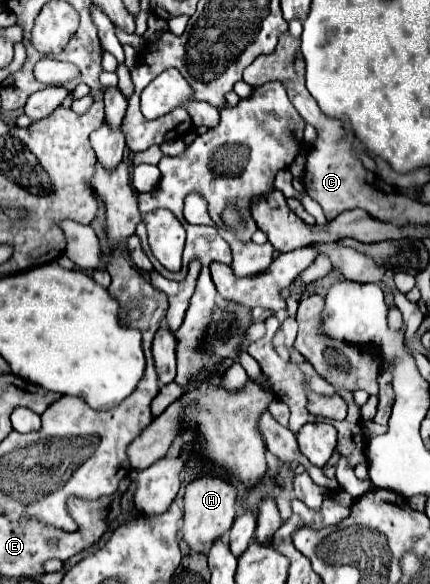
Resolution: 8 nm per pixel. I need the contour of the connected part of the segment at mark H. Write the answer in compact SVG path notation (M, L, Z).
M205 475L195 479L187 485L185 491L185 515L183 515L183 527L181 537L187 543L187 547L195 553L207 553L209 547L219 539L225 537L225 533L231 529L235 521L235 487L215 475Z

